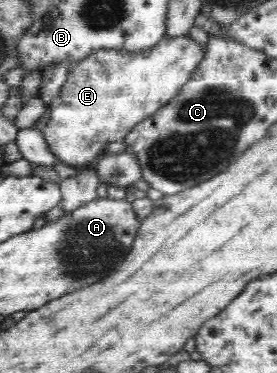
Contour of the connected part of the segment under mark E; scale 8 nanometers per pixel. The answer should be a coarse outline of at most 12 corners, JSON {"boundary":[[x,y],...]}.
{"boundary":[[188,34],[69,69],[34,126],[73,169],[172,100],[205,59]]}

